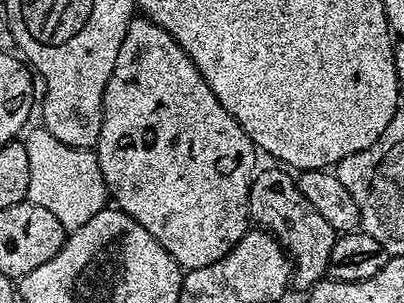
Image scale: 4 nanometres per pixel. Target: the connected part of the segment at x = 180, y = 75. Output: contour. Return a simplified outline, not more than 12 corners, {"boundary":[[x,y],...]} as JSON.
{"boundary":[[133,17],[94,149],[185,271],[250,229],[257,148]]}

